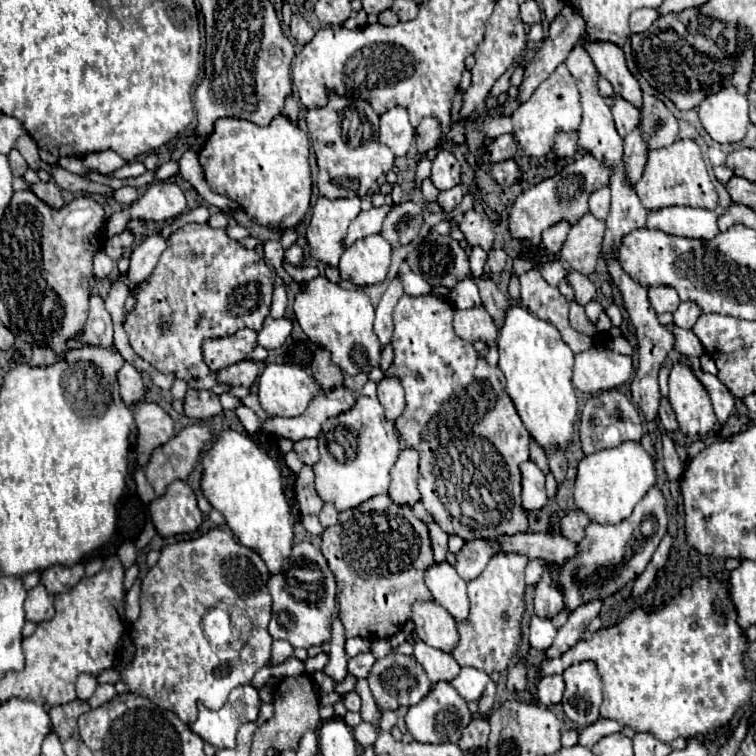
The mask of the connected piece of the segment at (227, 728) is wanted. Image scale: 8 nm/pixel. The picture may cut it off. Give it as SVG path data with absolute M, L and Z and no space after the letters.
M250 684L238 686L232 690L228 702L212 712L206 706L198 704L198 720L190 724L192 732L204 738L214 748L234 748L236 734L242 724L256 722L260 710L260 698L256 688Z

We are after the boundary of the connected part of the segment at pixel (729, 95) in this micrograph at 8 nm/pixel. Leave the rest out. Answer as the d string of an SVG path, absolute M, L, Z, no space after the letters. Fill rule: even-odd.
M732 86L720 90L718 94L708 96L698 106L700 122L704 130L718 144L740 142L746 136L748 126L748 100L744 94L738 94Z

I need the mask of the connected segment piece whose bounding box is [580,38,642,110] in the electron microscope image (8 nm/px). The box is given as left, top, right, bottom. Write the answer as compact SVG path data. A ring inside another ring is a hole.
M584 38L580 44L588 50L590 58L594 60L598 74L612 84L616 96L628 100L638 110L642 110L642 90L638 80L626 66L622 48L610 42L588 42L588 38Z

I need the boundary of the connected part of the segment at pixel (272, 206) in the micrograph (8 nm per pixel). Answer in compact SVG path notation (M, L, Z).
M286 116L274 118L266 128L240 118L220 118L198 156L210 190L234 198L258 224L290 230L304 220L312 196L310 140Z

